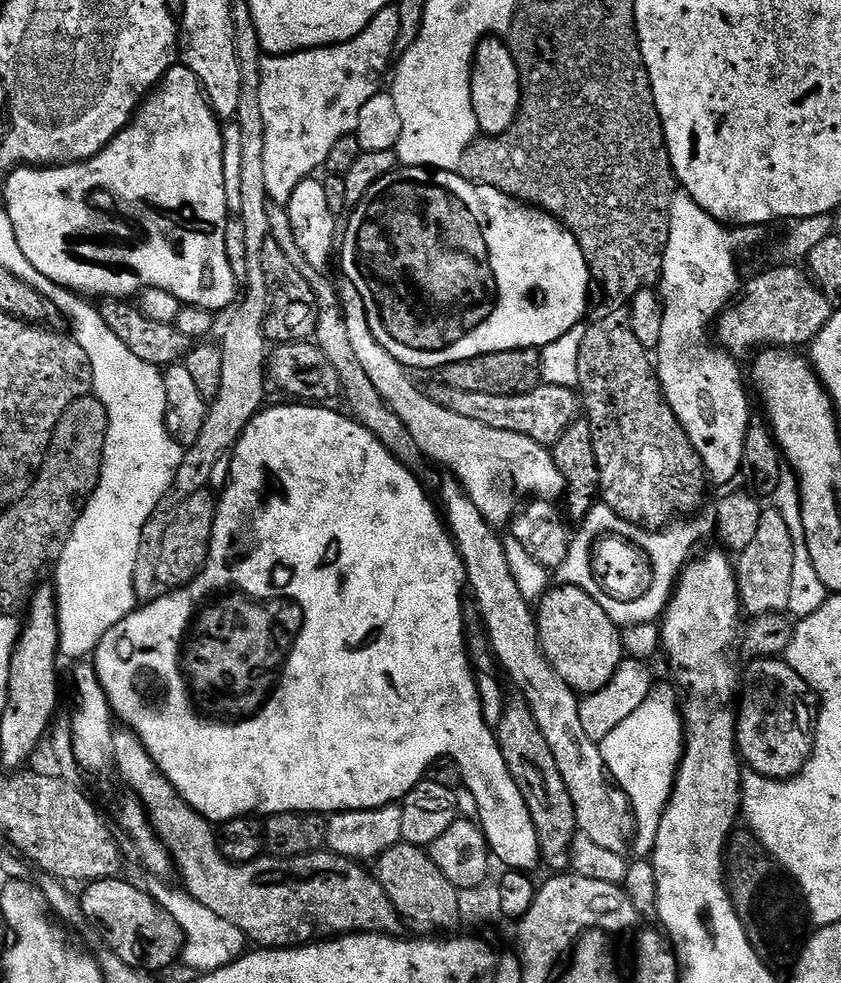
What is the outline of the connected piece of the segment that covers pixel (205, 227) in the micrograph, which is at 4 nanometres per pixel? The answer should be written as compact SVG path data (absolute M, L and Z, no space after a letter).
M177 62L160 79L160 83L148 93L129 124L98 155L79 164L21 166L7 173L5 180L8 181L4 184L2 204L8 209L10 222L14 222L14 238L18 238L18 246L22 246L22 254L30 258L30 266L34 266L38 274L46 274L46 278L50 278L55 284L61 284L64 288L71 288L73 292L87 294L89 297L123 300L135 297L145 288L157 288L166 290L166 294L174 294L174 298L178 298L184 306L196 306L201 302L208 302L204 300L233 299L232 301L235 301L238 296L238 288L236 292L238 278L233 274L230 262L226 258L226 226L230 213L227 208L226 185L223 181L221 129L221 121L217 120L215 112L208 105L208 98L204 95L198 78L183 62Z

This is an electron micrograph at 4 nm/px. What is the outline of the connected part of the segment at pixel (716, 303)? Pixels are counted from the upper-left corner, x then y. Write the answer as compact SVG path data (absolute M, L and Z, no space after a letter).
M677 190L672 195L668 241L658 285L660 301L664 303L662 342L658 349L658 375L666 402L670 402L670 410L674 410L678 422L682 422L711 483L713 480L716 484L728 484L732 479L737 479L740 471L740 451L746 438L750 415L748 416L748 392L744 389L745 373L744 376L740 373L740 368L736 365L739 364L737 357L713 343L709 328L716 317L733 303L741 287L742 279L740 280L739 274L736 273L736 251L743 244L752 244L755 240L762 239L764 232L765 229L760 226L736 226L729 230L709 212L702 210L702 206L698 206L698 202L694 202L688 192Z

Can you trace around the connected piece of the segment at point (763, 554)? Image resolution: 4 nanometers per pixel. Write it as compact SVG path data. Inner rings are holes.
M768 506L761 511L758 518L758 530L754 533L754 539L750 546L739 553L735 561L734 571L736 573L736 589L740 591L740 606L749 617L765 616L766 614L781 614L788 612L790 606L790 581L794 574L794 538L790 538L790 526L786 526L786 518L775 506Z

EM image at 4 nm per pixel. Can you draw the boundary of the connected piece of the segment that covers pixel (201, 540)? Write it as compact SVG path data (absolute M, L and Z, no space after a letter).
M211 491L190 494L176 505L168 521L166 538L162 542L162 558L158 562L158 585L161 589L185 588L200 571L210 550L218 500Z

